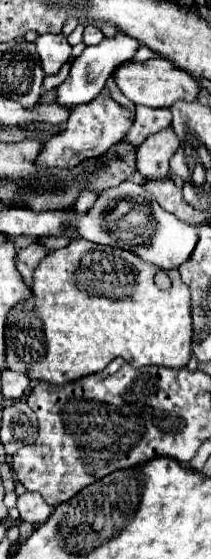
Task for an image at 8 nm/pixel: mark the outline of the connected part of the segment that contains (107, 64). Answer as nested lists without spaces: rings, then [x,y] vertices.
[[[118,30],[114,38],[104,38],[100,44],[88,46],[78,58],[74,58],[68,78],[58,86],[58,104],[60,106],[78,106],[78,104],[86,104],[86,102],[94,100],[104,90],[104,84],[112,76],[112,72],[122,62],[132,60],[138,48],[140,48],[140,44],[134,38],[130,38],[128,34],[124,34],[122,30]]]

